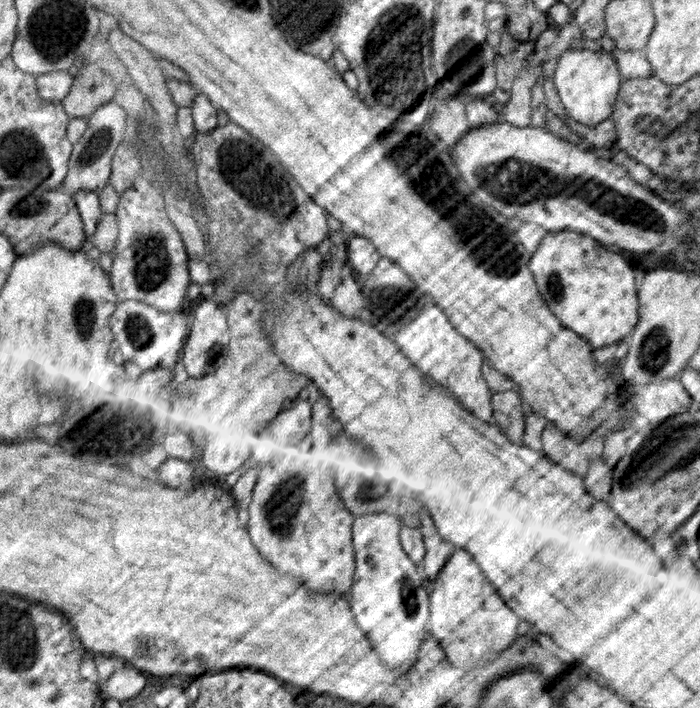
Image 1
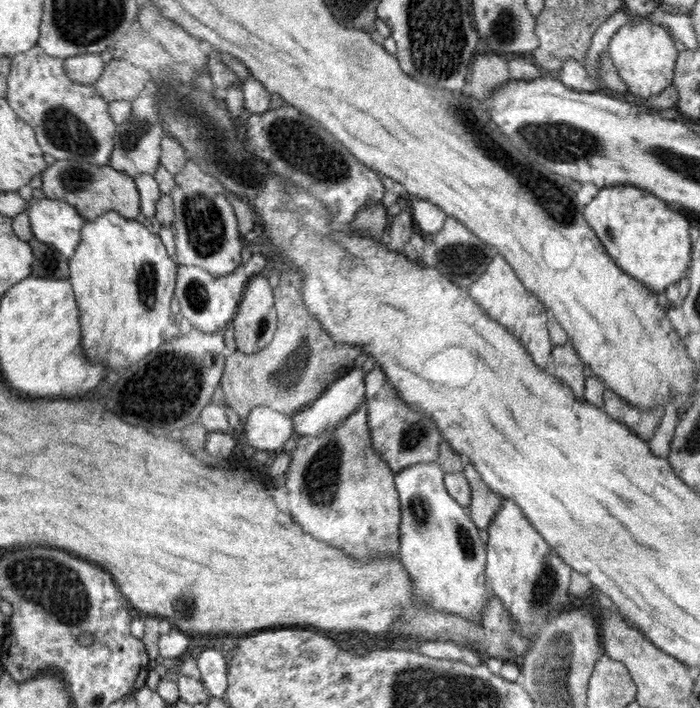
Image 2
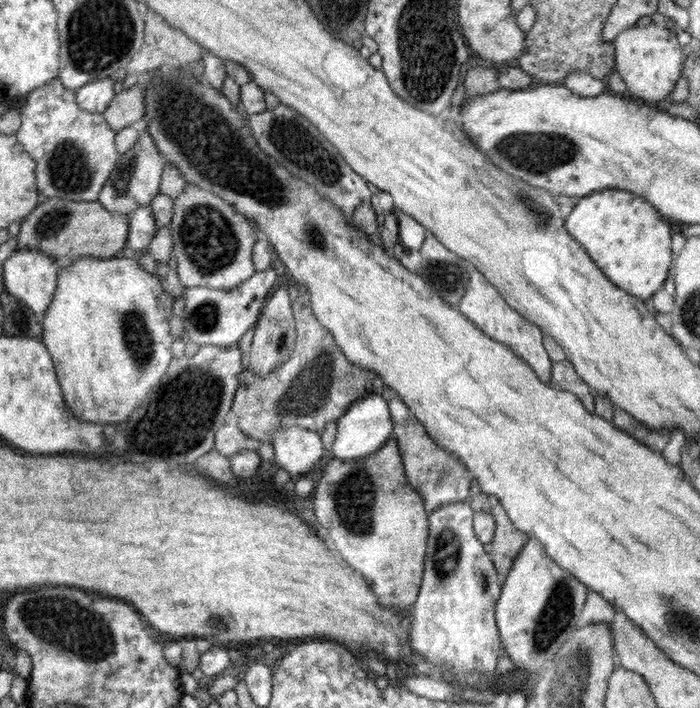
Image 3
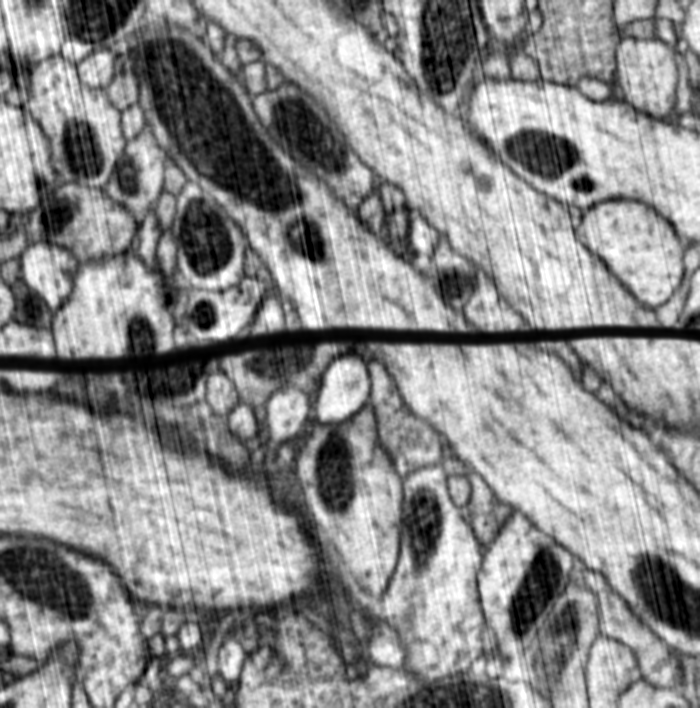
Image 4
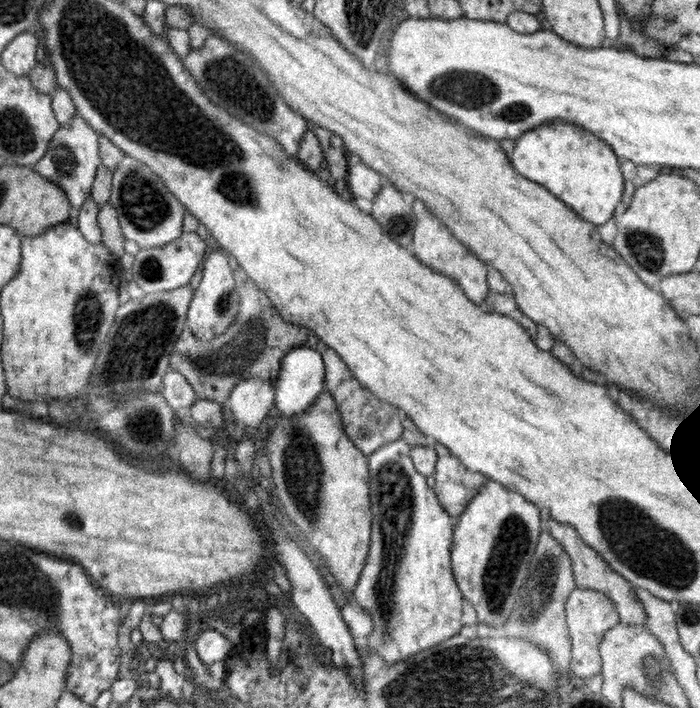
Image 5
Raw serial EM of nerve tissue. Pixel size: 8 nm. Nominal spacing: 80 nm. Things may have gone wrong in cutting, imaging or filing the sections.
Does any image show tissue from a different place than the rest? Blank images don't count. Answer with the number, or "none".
none

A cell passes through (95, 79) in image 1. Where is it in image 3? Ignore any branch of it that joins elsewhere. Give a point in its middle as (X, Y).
(127, 109)

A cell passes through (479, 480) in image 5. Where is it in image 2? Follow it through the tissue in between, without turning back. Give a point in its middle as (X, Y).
(485, 502)

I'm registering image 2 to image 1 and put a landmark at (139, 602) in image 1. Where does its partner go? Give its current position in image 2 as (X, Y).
(177, 564)

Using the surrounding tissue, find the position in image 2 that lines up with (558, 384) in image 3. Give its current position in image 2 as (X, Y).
(552, 365)

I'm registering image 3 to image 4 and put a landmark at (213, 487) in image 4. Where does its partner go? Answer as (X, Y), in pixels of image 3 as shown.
(229, 525)

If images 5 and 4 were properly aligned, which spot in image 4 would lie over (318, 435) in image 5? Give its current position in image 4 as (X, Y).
(358, 456)

